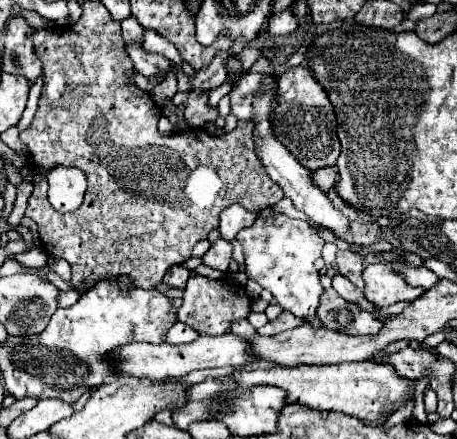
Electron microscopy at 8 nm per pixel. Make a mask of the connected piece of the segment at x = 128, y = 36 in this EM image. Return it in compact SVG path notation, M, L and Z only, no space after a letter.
M127 17L121 21L121 29L123 29L123 41L131 41L131 39L141 39L143 37L143 27L139 27L135 17Z

